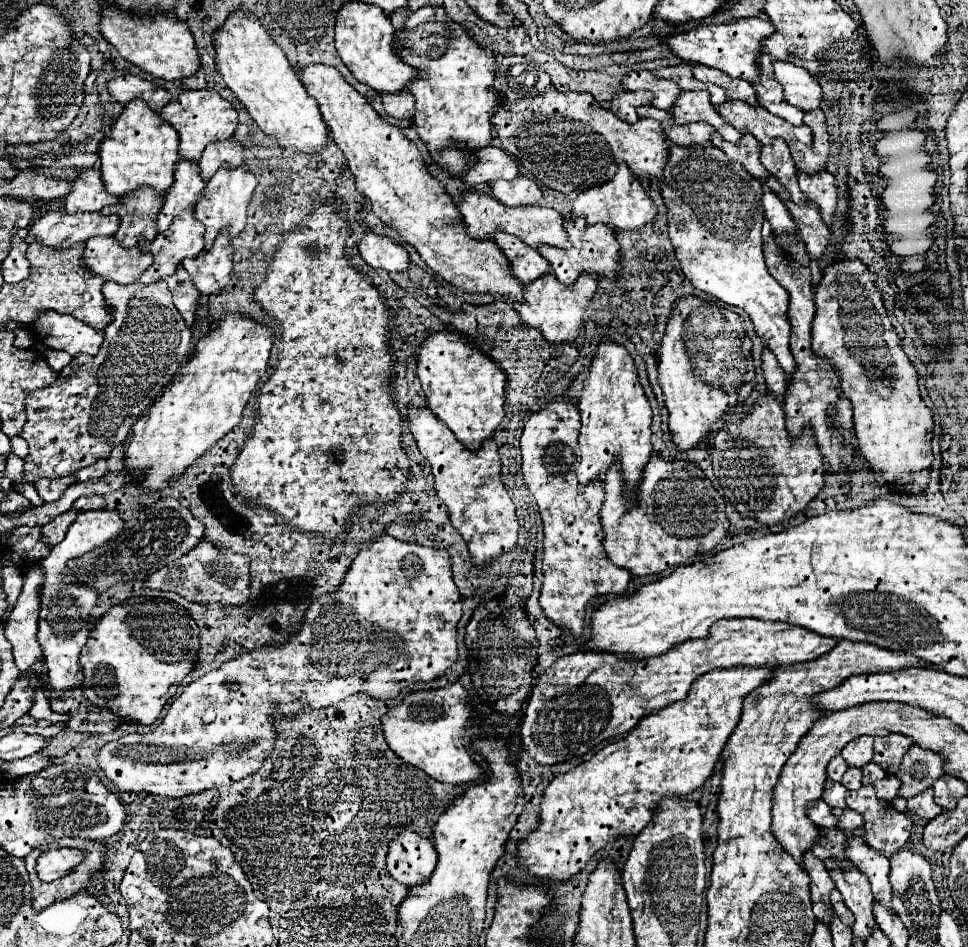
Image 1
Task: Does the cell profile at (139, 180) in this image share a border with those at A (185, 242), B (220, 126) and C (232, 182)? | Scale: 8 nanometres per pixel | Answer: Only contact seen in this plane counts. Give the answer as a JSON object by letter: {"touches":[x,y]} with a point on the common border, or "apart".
{"A":"apart","B":{"touches":[174,130]},"C":"apart"}

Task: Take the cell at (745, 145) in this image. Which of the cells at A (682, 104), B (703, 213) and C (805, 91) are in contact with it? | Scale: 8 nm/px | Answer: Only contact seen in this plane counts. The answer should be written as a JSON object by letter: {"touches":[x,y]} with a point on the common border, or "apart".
{"A":{"touches":[727,140]},"B":{"touches":[740,164]},"C":"apart"}

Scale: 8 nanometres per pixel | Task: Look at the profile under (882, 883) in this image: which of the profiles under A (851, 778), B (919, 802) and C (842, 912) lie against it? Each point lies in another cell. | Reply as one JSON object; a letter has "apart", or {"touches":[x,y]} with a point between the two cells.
{"A":"apart","B":"apart","C":"apart"}

